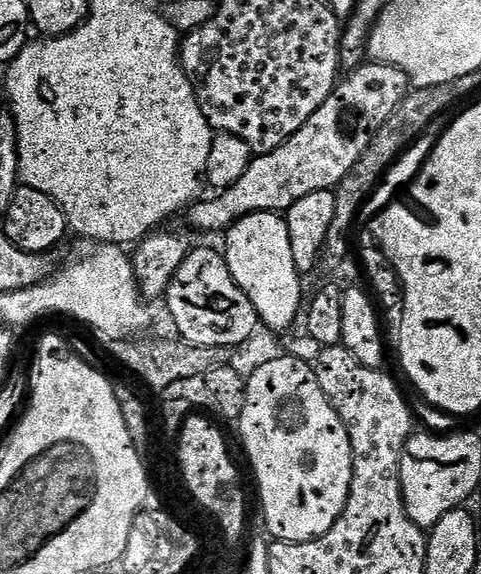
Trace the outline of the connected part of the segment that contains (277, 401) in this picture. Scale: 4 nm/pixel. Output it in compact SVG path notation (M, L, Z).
M284 356L284 358L271 358L263 362L252 374L246 375L247 391L245 392L245 408L237 420L239 426L239 438L243 441L243 450L255 469L255 482L259 485L259 502L263 505L263 522L267 525L270 536L277 542L311 542L315 538L325 536L333 524L341 516L345 504L349 500L349 488L353 480L353 448L349 444L349 432L341 420L341 416L333 408L331 401L321 392L321 384L317 384L314 365L310 362L303 362L300 358Z

